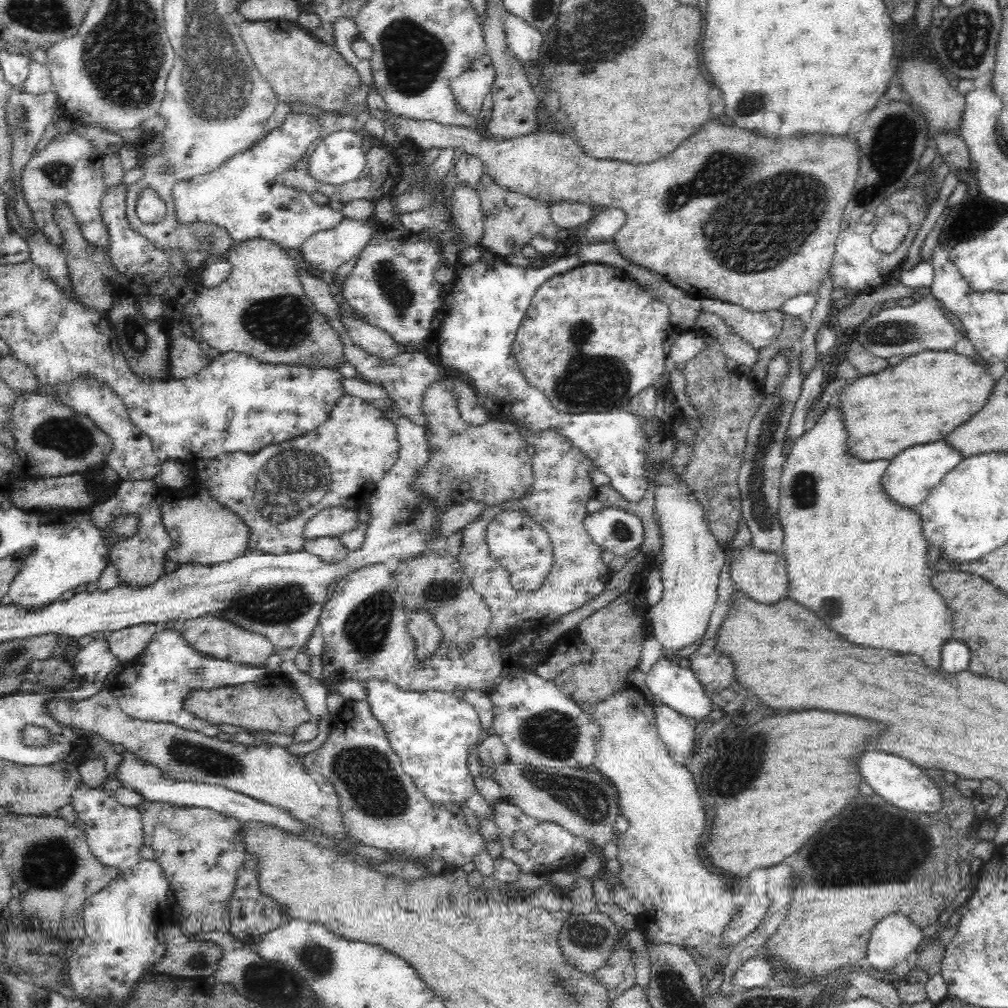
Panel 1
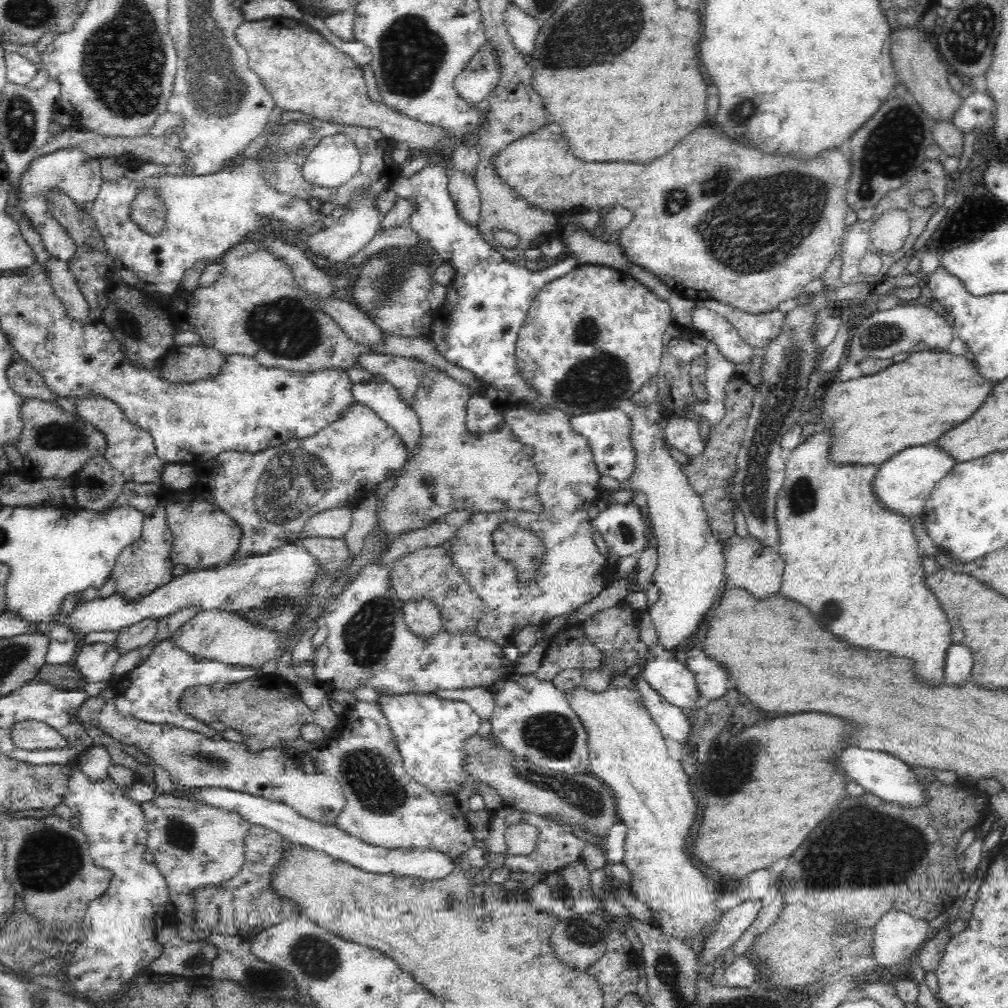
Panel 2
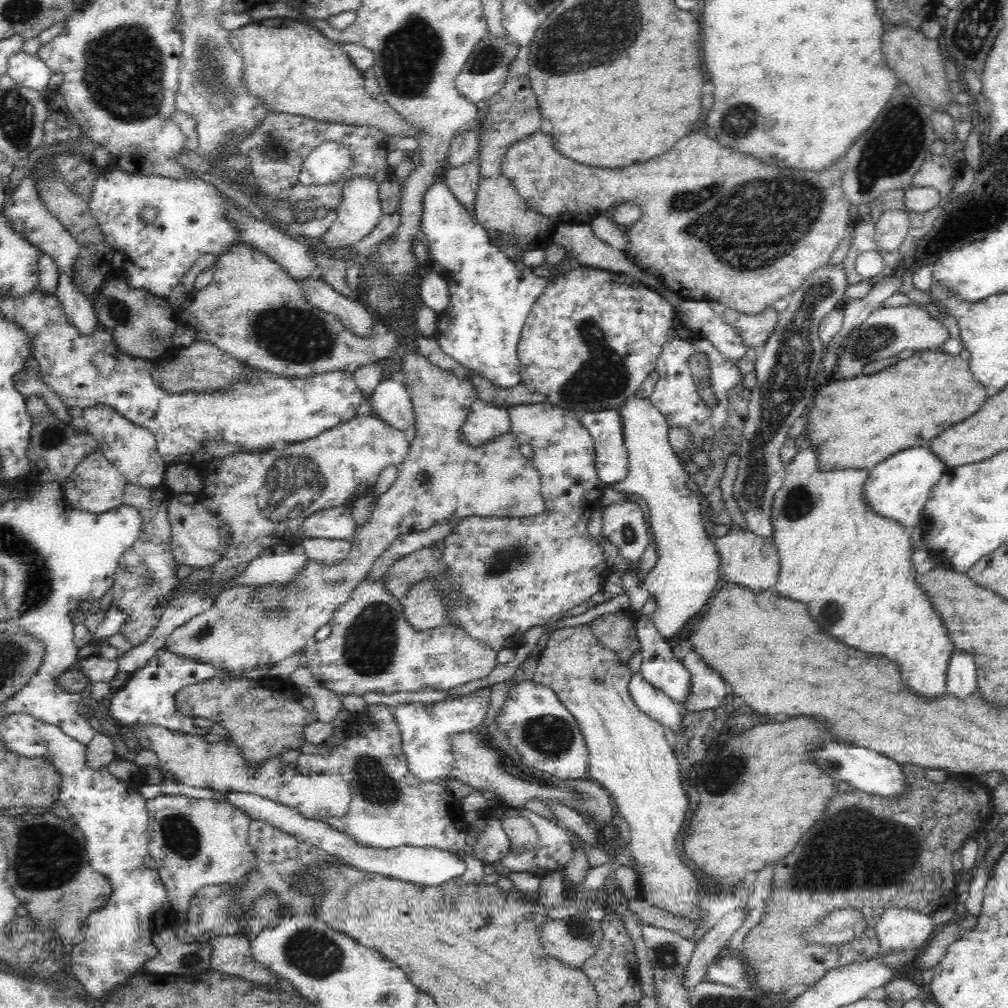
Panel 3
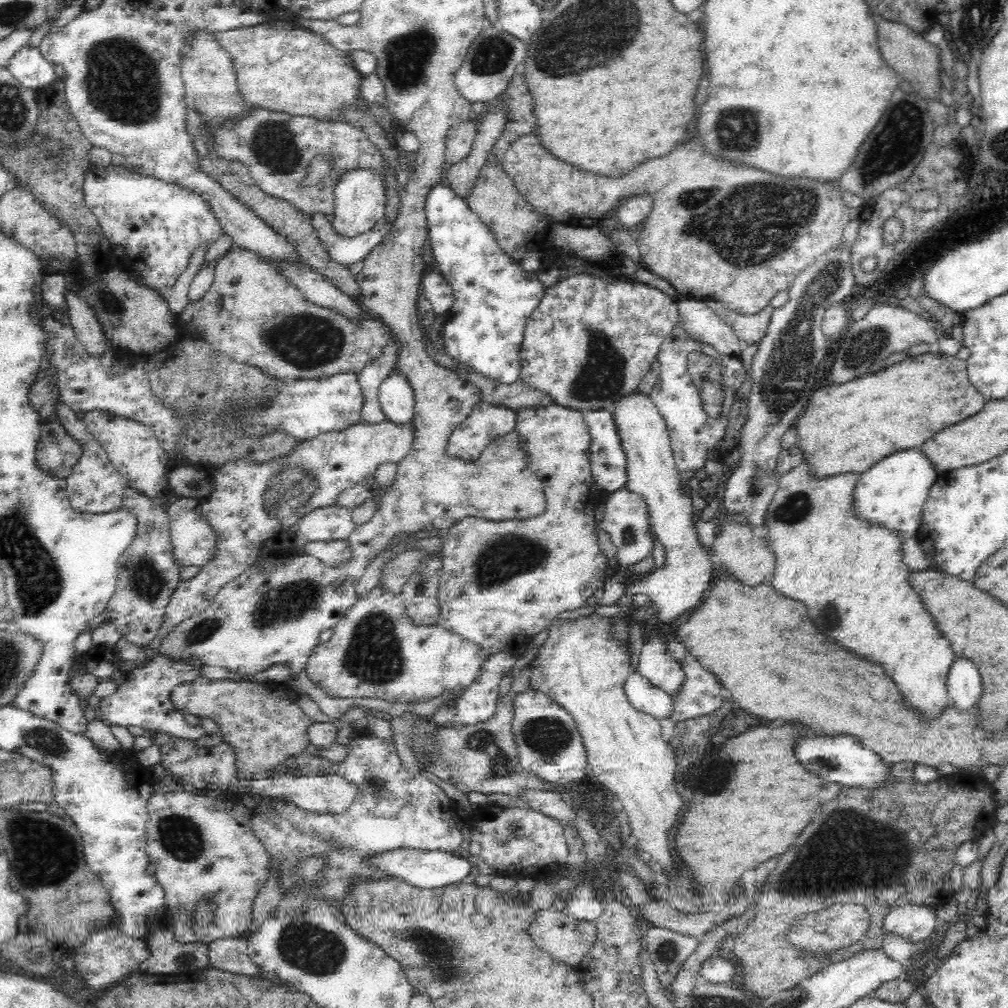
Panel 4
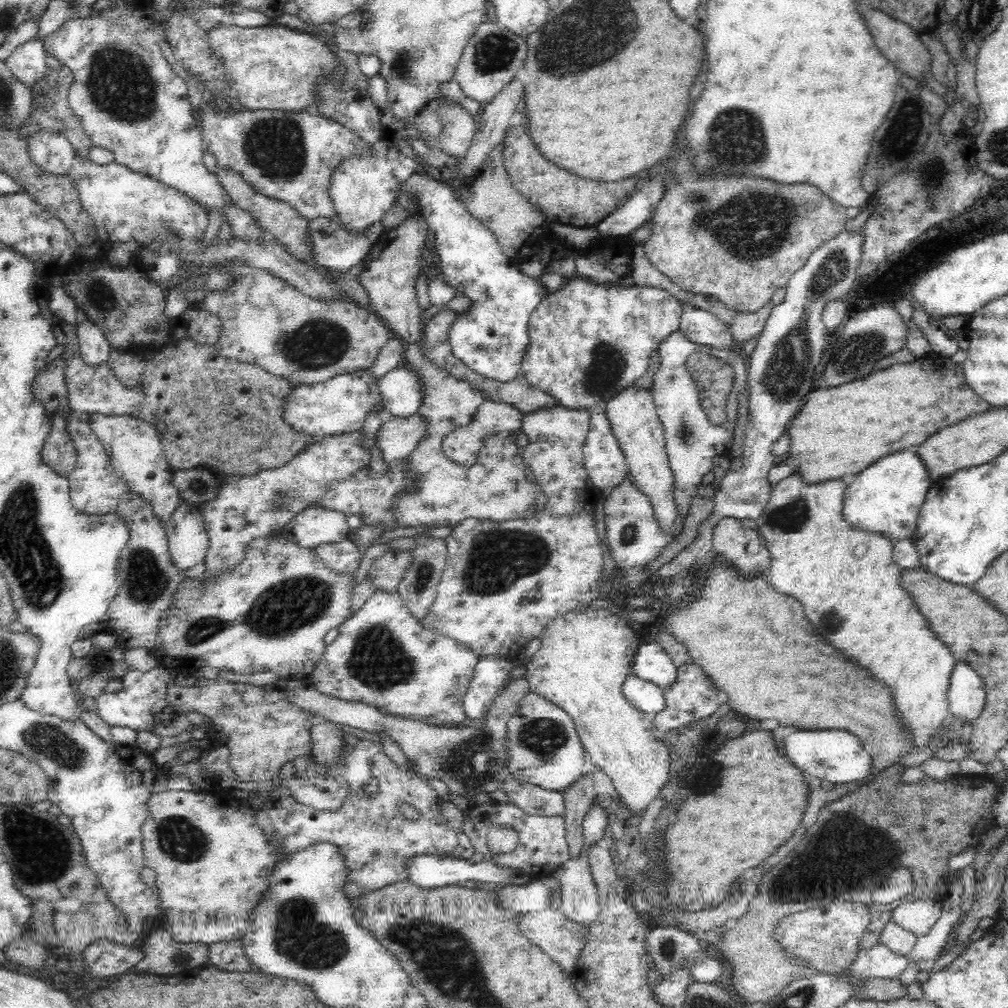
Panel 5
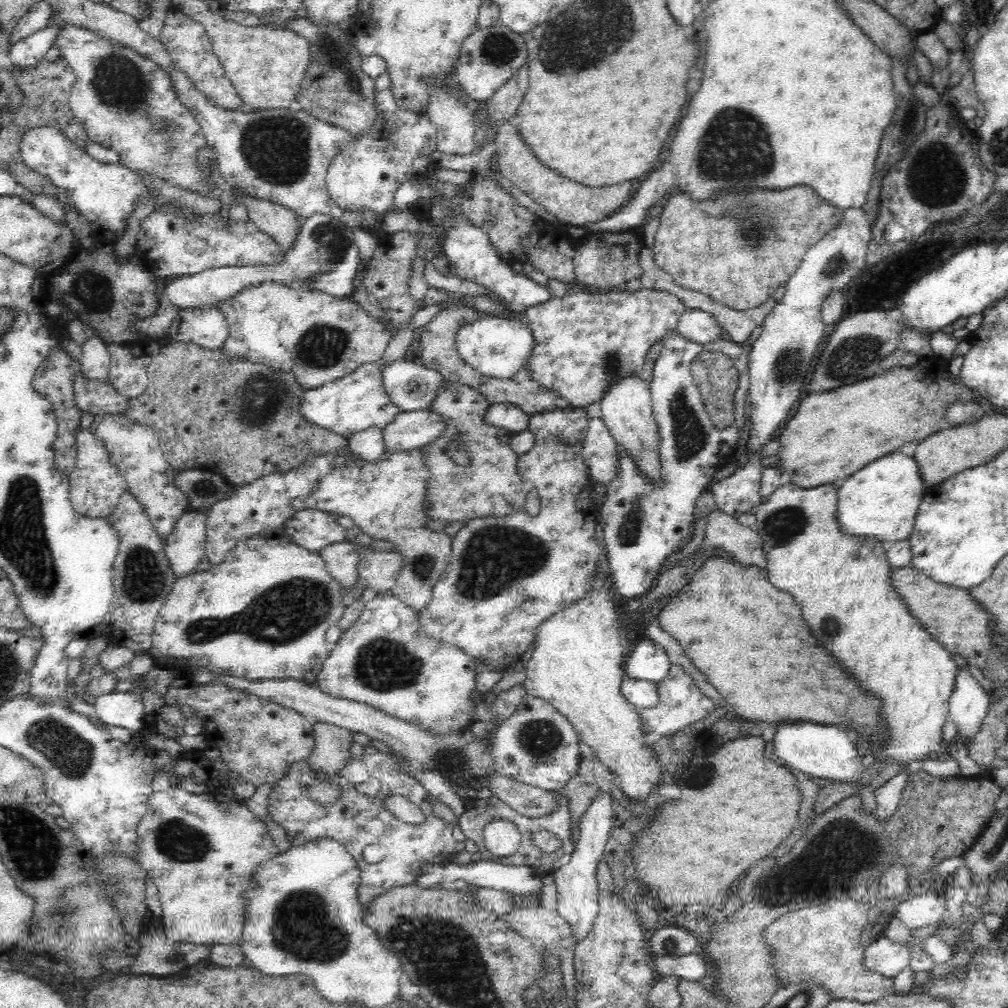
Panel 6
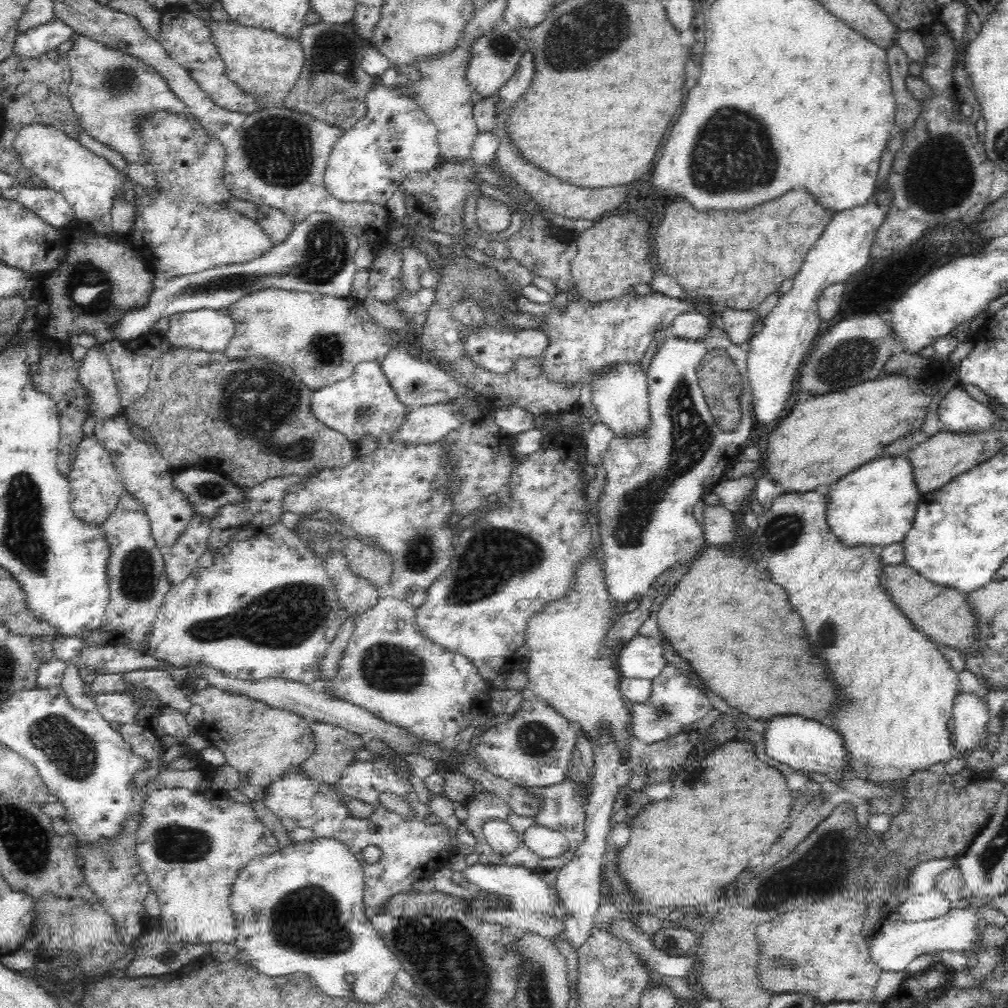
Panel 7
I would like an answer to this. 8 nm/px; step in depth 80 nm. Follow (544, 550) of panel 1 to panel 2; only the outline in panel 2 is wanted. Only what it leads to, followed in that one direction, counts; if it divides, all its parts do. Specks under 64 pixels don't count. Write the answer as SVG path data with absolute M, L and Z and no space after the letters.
M504 524L494 532L494 545L498 549L498 555L514 561L520 573L520 581L525 581L533 575L541 551L541 542L537 538L517 526Z

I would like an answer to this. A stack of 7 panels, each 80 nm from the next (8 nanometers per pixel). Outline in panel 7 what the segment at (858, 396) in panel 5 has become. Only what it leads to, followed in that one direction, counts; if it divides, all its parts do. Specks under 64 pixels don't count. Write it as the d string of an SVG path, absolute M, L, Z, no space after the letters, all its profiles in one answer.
M935 363L918 378L890 376L884 380L870 380L856 388L848 388L846 392L816 396L806 400L804 404L796 404L790 410L790 414L766 436L766 449L761 458L761 469L774 484L784 490L784 495L814 492L822 484L831 486L840 477L877 458L882 448L894 442L898 436L906 432L913 434L920 431L934 394L943 383L942 366Z

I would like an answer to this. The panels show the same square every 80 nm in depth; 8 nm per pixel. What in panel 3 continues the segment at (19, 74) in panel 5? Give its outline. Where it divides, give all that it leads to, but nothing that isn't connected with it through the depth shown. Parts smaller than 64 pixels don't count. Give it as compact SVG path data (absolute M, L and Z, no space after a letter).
M17 50L7 62L7 73L25 87L41 92L50 82L50 67L36 54Z

